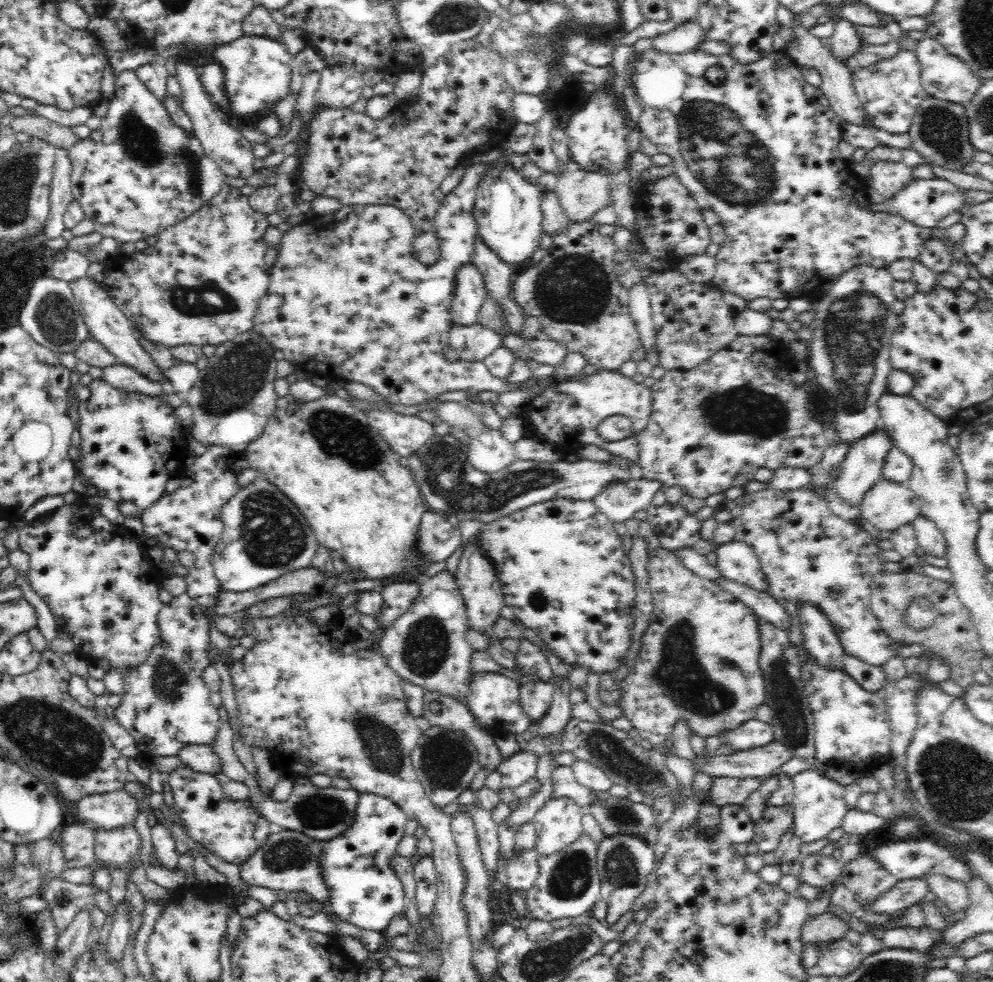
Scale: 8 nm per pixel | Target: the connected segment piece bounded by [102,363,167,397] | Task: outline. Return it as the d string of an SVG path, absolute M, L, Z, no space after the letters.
M119 363L102 368L102 378L113 388L134 392L139 390L152 397L158 397L167 389L166 384L143 378L132 367Z

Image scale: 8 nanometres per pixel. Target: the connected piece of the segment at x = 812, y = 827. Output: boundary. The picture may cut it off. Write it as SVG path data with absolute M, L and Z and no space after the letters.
M815 767L812 770L804 770L800 774L792 776L794 783L794 800L791 805L794 808L792 832L802 842L814 842L827 836L835 828L842 825L844 816L851 810L845 802L845 787L827 775L820 774Z

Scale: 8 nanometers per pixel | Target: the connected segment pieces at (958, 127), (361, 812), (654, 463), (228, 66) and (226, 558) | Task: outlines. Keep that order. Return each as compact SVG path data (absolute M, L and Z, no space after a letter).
M926 96L917 108L908 134L912 137L912 148L922 157L930 159L931 165L963 172L965 164L975 162L977 151L969 142L968 125L963 104Z
M359 793L359 802L356 808L355 824L352 824L344 834L322 842L320 854L320 869L324 881L330 890L328 896L333 914L340 919L368 930L384 932L386 926L396 915L404 912L405 891L402 881L392 871L391 860L396 854L396 846L405 835L407 817L400 807L392 803L387 797L377 794Z
M739 335L722 350L716 351L708 360L699 364L695 369L680 371L677 369L666 370L663 377L658 379L650 388L652 398L652 415L648 418L648 424L642 431L637 432L638 465L643 470L643 476L662 482L665 487L678 485L684 492L692 497L705 499L711 494L724 493L732 486L743 486L754 480L754 474L758 468L769 468L775 471L782 467L796 467L810 469L820 460L829 445L830 438L826 436L824 426L812 418L807 410L808 395L801 385L796 385L787 372L793 371L799 365L788 350L787 342L774 339L770 335L745 336Z
M244 34L232 42L218 45L208 57L224 68L224 87L230 99L228 110L231 114L246 116L264 110L268 112L290 94L290 65L294 55L287 51L283 42L272 37Z
M260 476L238 492L221 508L223 532L212 556L214 574L224 591L246 592L286 572L310 567L319 550L317 536L305 516L272 481Z

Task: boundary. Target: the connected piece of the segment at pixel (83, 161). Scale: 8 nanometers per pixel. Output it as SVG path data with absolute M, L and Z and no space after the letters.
M125 71L115 79L116 90L113 97L109 99L108 110L106 115L101 118L101 124L98 129L91 131L89 137L78 139L68 150L68 157L72 163L72 181L73 197L79 202L86 217L94 221L94 228L103 236L116 239L118 242L138 242L138 240L146 239L148 236L157 236L165 228L174 226L174 224L192 216L196 210L200 210L208 200L212 200L220 189L225 185L225 174L222 169L212 160L203 149L199 139L192 135L190 131L178 126L172 121L172 113L167 110L160 98L150 92L135 71Z

